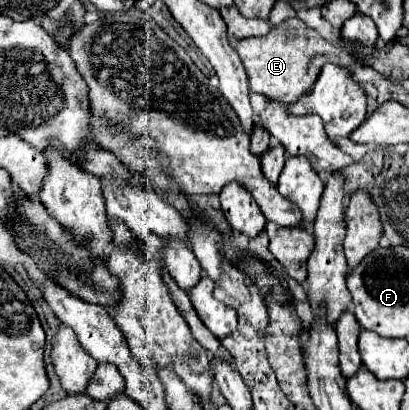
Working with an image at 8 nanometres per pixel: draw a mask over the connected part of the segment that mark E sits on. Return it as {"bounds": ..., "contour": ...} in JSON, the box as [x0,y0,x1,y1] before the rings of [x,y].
{"bounds":[235,17,357,105],"contour":[[[297,17],[275,25],[273,31],[265,37],[241,39],[235,45],[235,51],[247,69],[249,91],[261,93],[261,95],[265,95],[273,101],[285,103],[285,105],[297,101],[315,83],[315,79],[325,63],[333,63],[339,67],[349,67],[349,65],[357,63],[357,57],[353,51],[325,41],[315,29],[307,27]]]}

